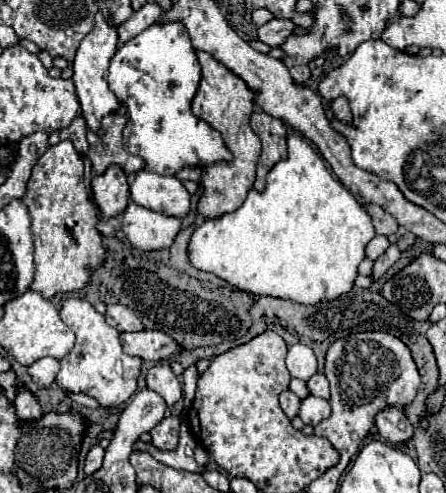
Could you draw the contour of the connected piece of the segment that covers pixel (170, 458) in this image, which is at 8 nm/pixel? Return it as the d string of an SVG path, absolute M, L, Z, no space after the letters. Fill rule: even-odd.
M182 414L182 428L180 428L180 444L176 450L172 452L162 452L158 448L154 448L150 442L136 442L136 448L138 450L148 450L158 462L166 464L166 466L172 466L176 470L188 470L188 472L204 472L204 466L196 464L194 460L194 448L196 448L196 442L190 434L190 428L186 424L186 416Z

